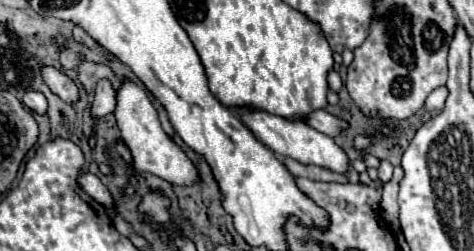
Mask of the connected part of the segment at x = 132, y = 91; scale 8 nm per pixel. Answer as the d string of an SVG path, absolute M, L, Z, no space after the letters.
M124 78L122 86L116 92L116 120L118 128L122 132L122 138L126 146L130 148L134 166L138 172L152 172L176 186L192 186L200 182L198 168L192 164L192 160L186 156L186 152L162 130L162 124L158 120L158 112L152 106L146 90L132 80Z

